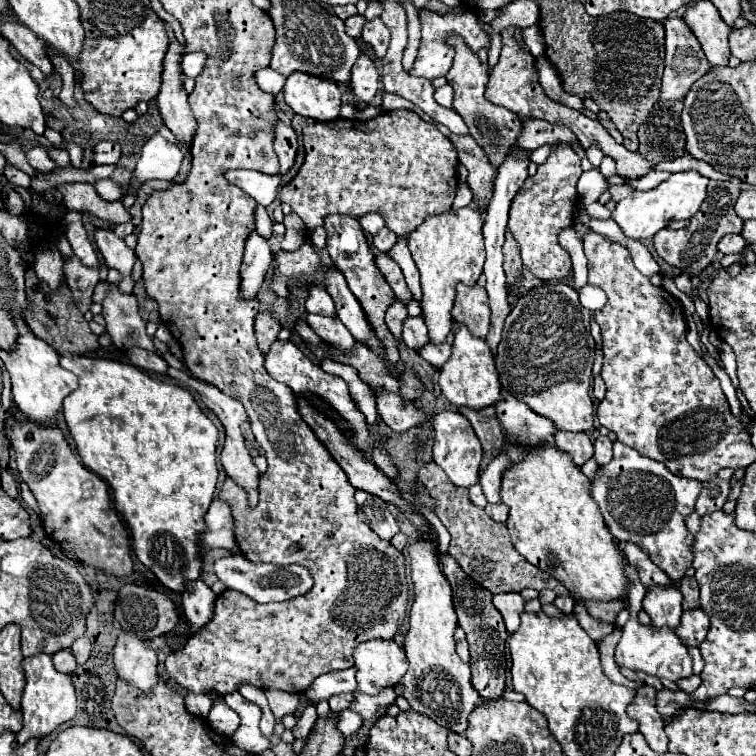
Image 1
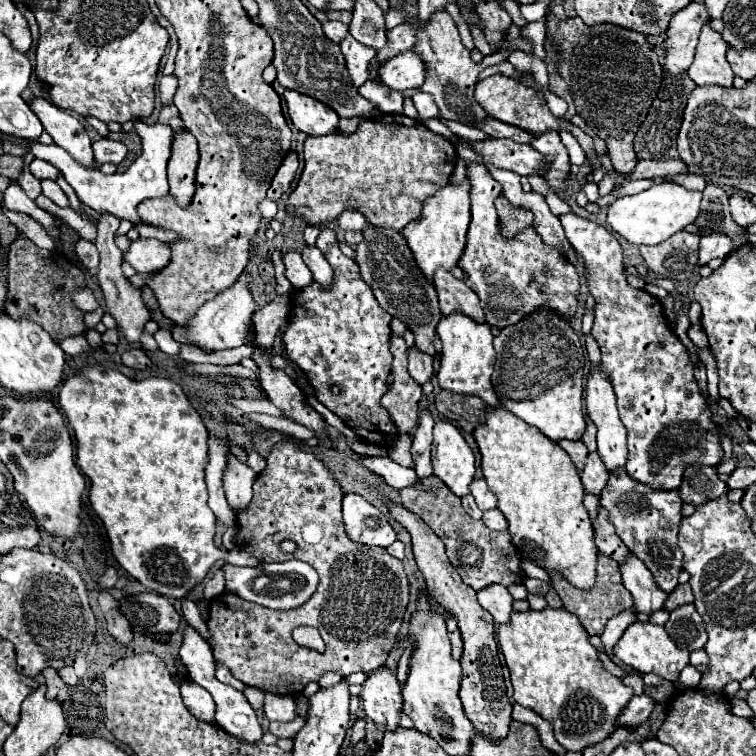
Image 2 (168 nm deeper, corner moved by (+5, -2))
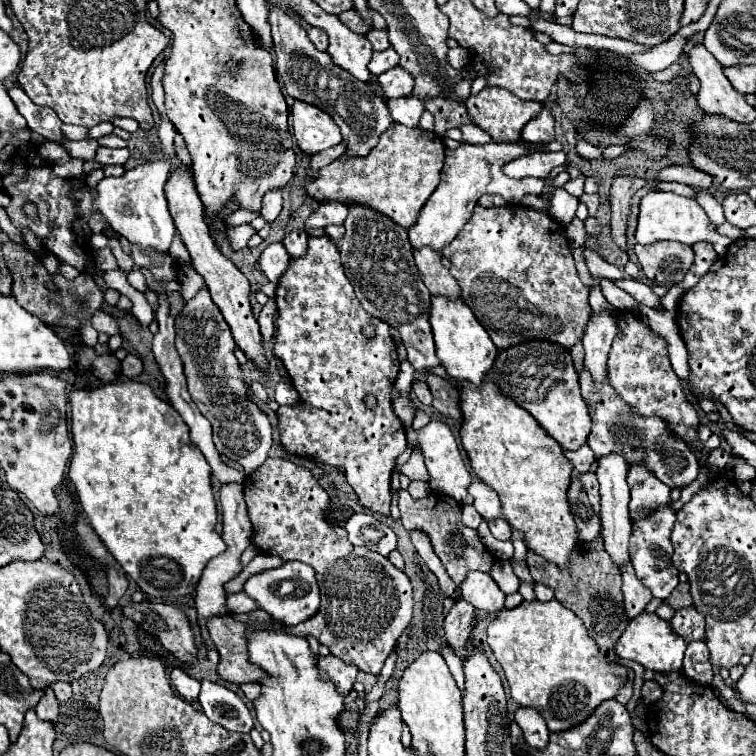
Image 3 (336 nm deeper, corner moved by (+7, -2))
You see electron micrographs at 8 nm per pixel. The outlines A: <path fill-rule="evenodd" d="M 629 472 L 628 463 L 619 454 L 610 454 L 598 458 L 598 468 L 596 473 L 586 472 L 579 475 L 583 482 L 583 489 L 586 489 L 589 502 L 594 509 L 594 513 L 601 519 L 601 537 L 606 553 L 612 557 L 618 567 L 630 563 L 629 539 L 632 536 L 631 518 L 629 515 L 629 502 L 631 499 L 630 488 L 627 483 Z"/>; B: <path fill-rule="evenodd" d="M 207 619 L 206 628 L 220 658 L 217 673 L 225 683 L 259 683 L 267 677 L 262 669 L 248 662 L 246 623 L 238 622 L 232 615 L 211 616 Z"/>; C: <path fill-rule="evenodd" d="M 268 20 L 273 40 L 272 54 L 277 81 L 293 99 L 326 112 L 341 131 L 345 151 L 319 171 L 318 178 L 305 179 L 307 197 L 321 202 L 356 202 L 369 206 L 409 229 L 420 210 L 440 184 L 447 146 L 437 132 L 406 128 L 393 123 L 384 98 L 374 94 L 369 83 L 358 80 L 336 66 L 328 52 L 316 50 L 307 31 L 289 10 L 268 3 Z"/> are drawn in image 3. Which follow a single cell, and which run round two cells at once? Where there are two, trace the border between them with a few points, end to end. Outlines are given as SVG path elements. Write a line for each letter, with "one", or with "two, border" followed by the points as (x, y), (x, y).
A: two, border (596, 473), (598, 496), (600, 498), (599, 514)
B: one
C: two, border (393, 123), (379, 136), (377, 143), (367, 154), (363, 156), (341, 157)

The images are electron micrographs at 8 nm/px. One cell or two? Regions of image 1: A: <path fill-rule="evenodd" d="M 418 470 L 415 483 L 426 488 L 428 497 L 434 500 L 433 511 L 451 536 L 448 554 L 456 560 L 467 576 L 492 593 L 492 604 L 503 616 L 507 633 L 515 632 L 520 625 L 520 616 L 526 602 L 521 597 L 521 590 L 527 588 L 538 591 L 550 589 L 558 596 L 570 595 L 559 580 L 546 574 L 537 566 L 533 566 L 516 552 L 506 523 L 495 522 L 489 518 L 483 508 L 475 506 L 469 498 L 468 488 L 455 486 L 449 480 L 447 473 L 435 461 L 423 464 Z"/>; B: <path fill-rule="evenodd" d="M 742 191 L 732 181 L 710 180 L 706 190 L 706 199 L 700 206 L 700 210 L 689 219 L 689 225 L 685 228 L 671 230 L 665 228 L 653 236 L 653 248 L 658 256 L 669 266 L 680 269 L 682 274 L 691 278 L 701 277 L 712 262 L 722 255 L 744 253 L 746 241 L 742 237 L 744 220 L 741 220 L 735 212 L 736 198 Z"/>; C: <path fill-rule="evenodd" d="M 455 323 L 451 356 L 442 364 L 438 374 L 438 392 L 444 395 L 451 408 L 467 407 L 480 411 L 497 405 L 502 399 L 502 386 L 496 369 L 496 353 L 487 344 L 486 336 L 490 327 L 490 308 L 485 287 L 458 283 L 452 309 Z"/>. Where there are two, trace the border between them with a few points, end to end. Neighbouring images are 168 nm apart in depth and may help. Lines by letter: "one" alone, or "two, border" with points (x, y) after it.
A: two, border (520, 593), (508, 591), (492, 594)
B: two, border (741, 235), (739, 233), (726, 234), (716, 244), (719, 256)
C: two, border (455, 324), (460, 322), (474, 335), (485, 338)

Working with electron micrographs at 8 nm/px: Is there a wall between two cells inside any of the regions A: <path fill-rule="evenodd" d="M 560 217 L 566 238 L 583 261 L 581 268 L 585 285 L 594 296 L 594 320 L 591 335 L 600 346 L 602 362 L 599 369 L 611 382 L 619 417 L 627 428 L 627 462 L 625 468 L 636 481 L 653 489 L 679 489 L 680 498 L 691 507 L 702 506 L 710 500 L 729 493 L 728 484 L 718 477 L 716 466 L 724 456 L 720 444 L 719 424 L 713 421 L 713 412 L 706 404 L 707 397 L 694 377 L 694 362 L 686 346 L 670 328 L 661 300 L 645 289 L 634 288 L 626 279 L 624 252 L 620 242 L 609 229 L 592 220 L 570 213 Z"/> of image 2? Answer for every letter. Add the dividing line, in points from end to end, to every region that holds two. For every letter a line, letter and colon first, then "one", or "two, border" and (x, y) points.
A: two, border (715, 467), (704, 465), (701, 462), (692, 463), (683, 472), (679, 488)

